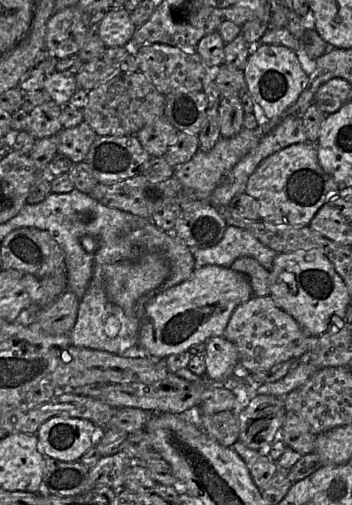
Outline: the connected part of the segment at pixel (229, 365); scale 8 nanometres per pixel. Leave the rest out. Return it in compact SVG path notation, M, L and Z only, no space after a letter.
M224 336L211 337L206 341L206 374L216 382L225 382L233 378L234 370L239 365L236 346Z

